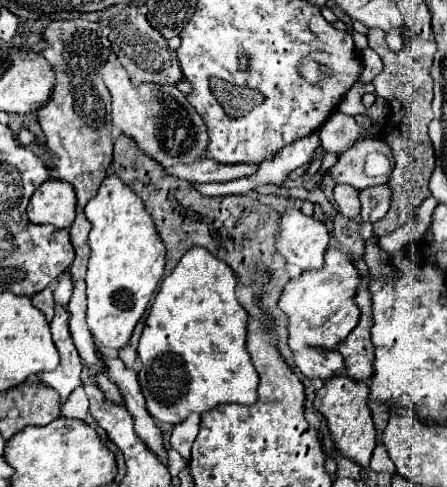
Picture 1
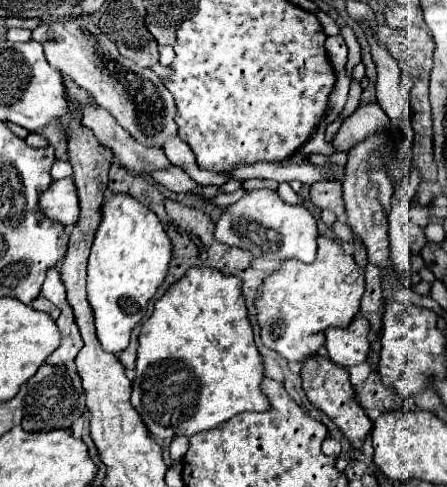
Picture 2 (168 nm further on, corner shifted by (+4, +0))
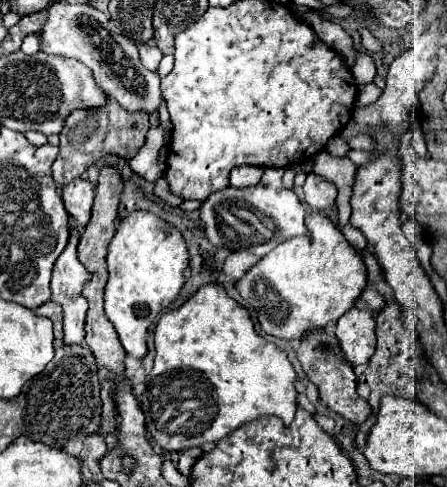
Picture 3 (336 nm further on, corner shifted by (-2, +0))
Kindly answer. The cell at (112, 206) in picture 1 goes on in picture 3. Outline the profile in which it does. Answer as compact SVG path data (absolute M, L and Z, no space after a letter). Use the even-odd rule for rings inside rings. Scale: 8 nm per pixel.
M136 210L132 212L132 216L120 220L116 234L110 240L106 262L108 262L108 282L104 288L106 316L112 322L126 354L134 358L142 358L146 354L146 336L148 336L150 324L178 296L184 284L184 270L188 268L188 250L186 250L184 238L172 224L164 222L156 214Z

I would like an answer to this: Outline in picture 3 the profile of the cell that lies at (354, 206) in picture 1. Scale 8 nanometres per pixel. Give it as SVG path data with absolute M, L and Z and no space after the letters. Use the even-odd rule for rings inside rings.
M308 174L306 182L304 182L304 194L306 194L306 204L312 208L312 210L326 210L330 208L334 202L336 202L336 186L322 180L320 176L316 174Z

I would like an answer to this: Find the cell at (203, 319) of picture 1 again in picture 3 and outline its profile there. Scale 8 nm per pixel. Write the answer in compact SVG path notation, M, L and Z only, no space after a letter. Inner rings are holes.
M206 284L202 286L200 290L196 290L180 308L176 310L170 310L166 314L162 314L162 318L158 320L156 324L156 330L154 330L154 348L156 348L156 356L154 356L154 366L150 370L150 374L146 376L146 388L148 388L148 396L142 396L140 398L140 404L142 404L142 412L144 412L144 418L146 418L146 428L150 432L150 436L162 446L164 452L172 452L172 450L186 450L186 448L192 448L192 446L200 446L202 442L218 442L220 438L224 438L226 434L230 434L234 428L238 428L240 424L248 422L248 420L254 420L258 416L264 416L264 414L274 414L278 418L282 418L282 422L288 426L294 418L294 412L296 412L296 390L294 390L294 384L292 380L296 378L294 374L294 368L292 364L288 362L286 358L286 352L274 348L274 344L270 344L268 340L264 340L262 336L256 334L254 330L254 324L252 324L252 318L250 318L250 312L240 306L236 300L232 300L228 296L228 292L224 290L224 286L220 284Z

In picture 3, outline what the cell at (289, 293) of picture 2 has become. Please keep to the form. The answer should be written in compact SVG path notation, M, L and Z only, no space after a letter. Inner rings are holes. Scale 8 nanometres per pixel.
M308 214L306 228L312 234L312 242L308 238L290 238L278 244L236 282L240 296L258 312L262 330L288 342L302 340L306 332L338 320L354 308L368 282L360 254L326 216Z

